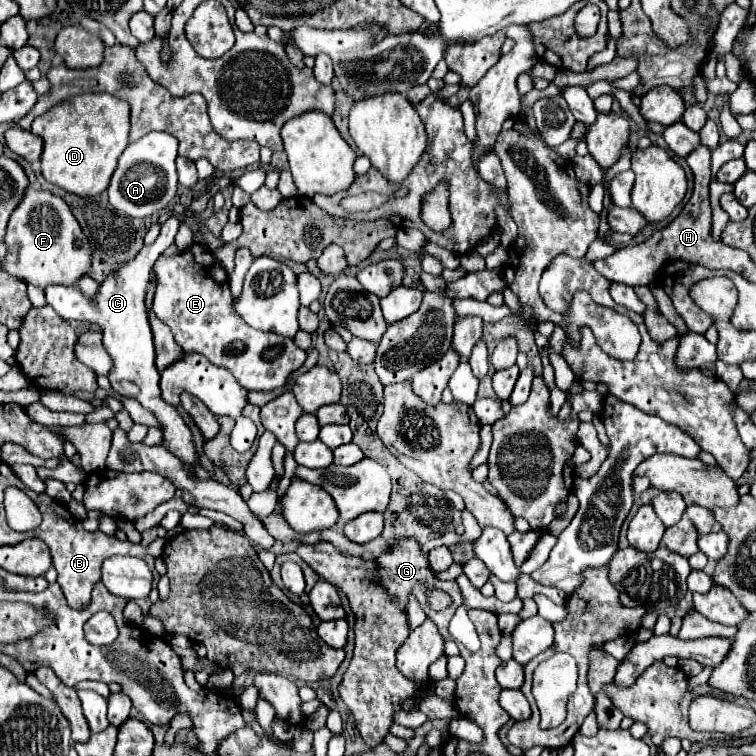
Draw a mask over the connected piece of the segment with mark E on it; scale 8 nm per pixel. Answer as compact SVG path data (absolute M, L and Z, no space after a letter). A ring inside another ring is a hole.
M191 244L189 248L185 248L183 252L175 254L175 256L159 256L159 260L153 266L153 280L155 280L155 294L153 294L151 310L161 322L165 322L171 328L175 342L183 348L183 352L185 354L191 354L191 352L203 354L211 364L231 370L243 388L247 388L247 390L279 388L279 386L283 386L287 374L291 374L295 368L303 366L307 352L297 348L291 338L255 330L249 324L245 324L241 320L241 316L237 316L237 312L233 312L233 298L231 298L231 290L229 290L227 272L215 260L211 250L205 248L203 244Z

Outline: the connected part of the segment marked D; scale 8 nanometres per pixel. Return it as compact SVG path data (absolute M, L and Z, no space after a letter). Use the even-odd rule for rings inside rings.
M109 94L71 96L37 116L31 130L11 126L5 132L7 146L33 166L41 158L41 172L47 182L77 196L97 196L107 190L117 160L129 144L129 104Z

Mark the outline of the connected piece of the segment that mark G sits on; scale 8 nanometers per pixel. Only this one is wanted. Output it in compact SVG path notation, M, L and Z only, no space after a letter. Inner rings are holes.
M395 540L395 542L393 542L393 550L391 550L389 554L379 556L377 562L379 562L379 570L381 570L381 584L385 584L385 590L393 596L393 600L395 600L401 608L405 608L405 606L407 606L407 594L409 594L409 592L415 592L415 596L417 596L417 600L421 602L421 606L423 606L427 618L431 618L431 620L437 624L441 636L443 636L445 640L453 640L453 636L449 634L447 628L449 628L449 620L453 618L455 610L463 604L463 594L461 594L457 582L443 582L443 580L437 580L437 578L433 576L433 572L429 570L429 562L425 560L425 556L423 556L421 550L419 550L419 542L417 542L417 540ZM429 588L437 588L437 590L443 590L445 594L449 594L449 596L451 596L451 606L447 606L445 610L439 610L439 612L433 610L433 608L429 606L429 602L425 600L425 592L427 592Z

